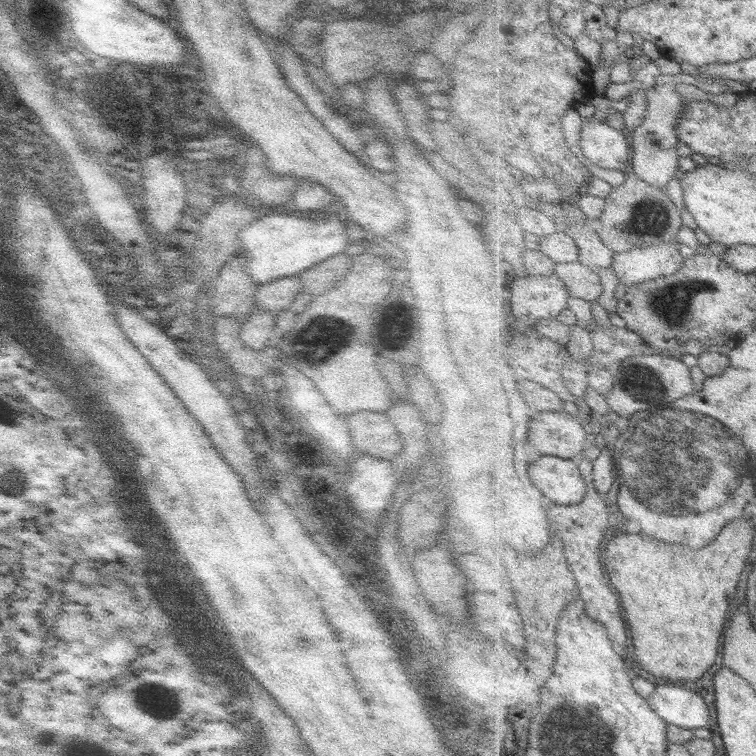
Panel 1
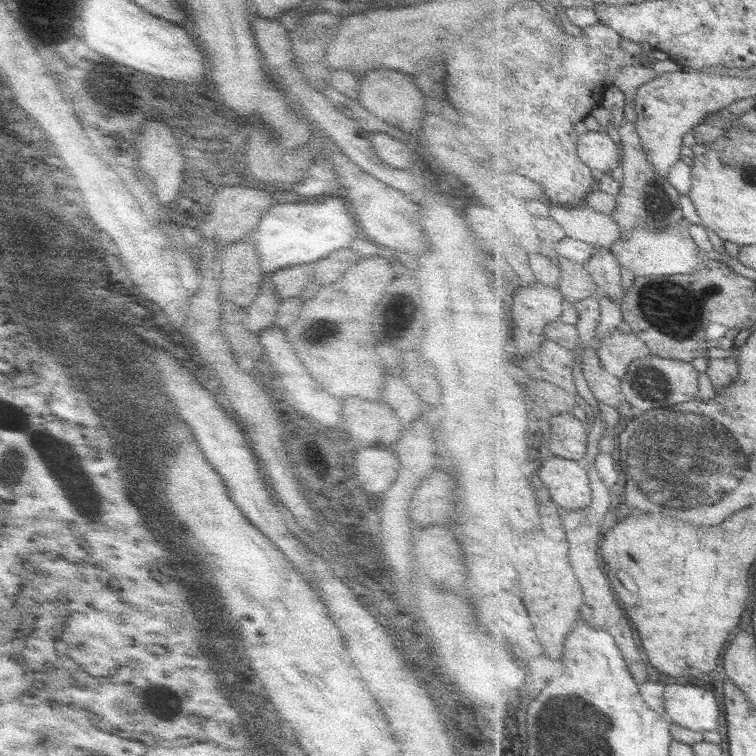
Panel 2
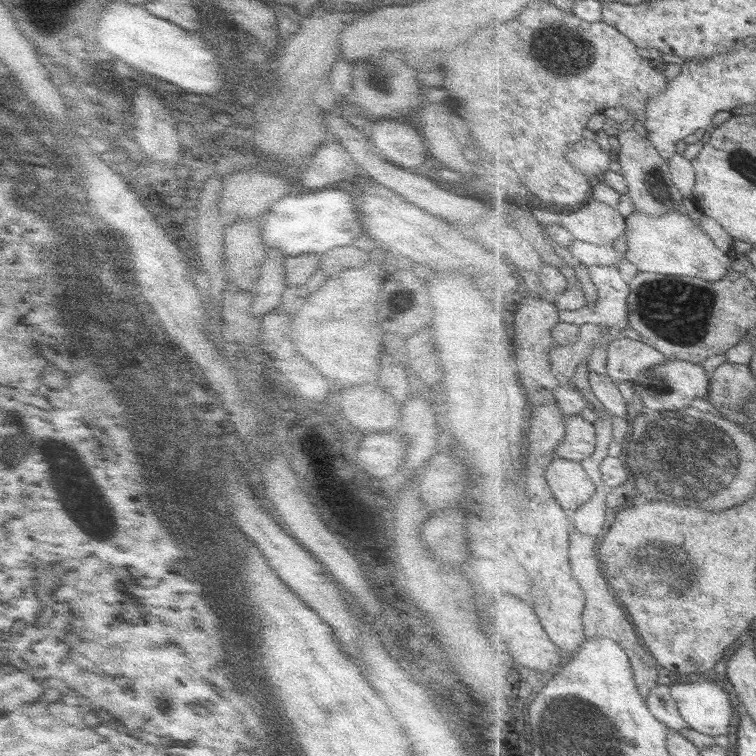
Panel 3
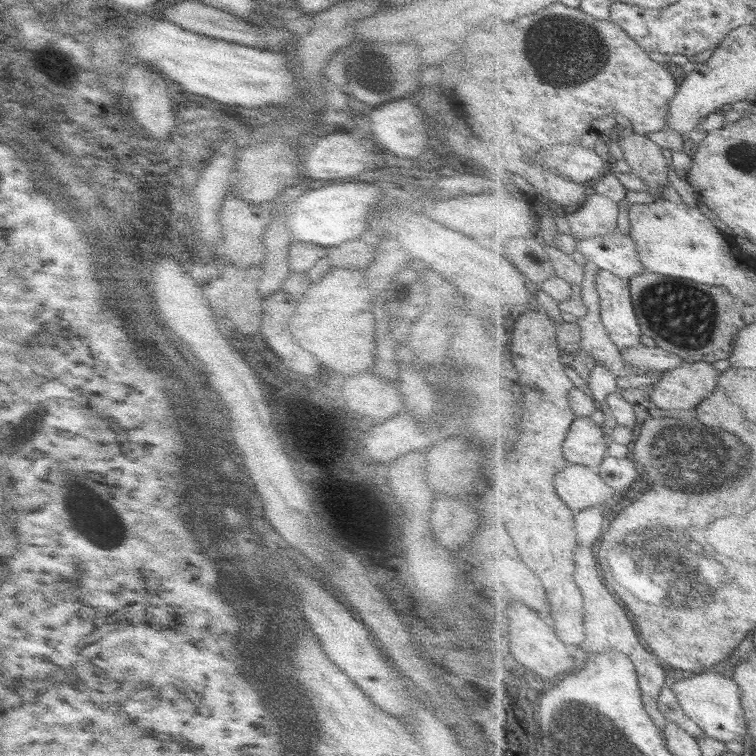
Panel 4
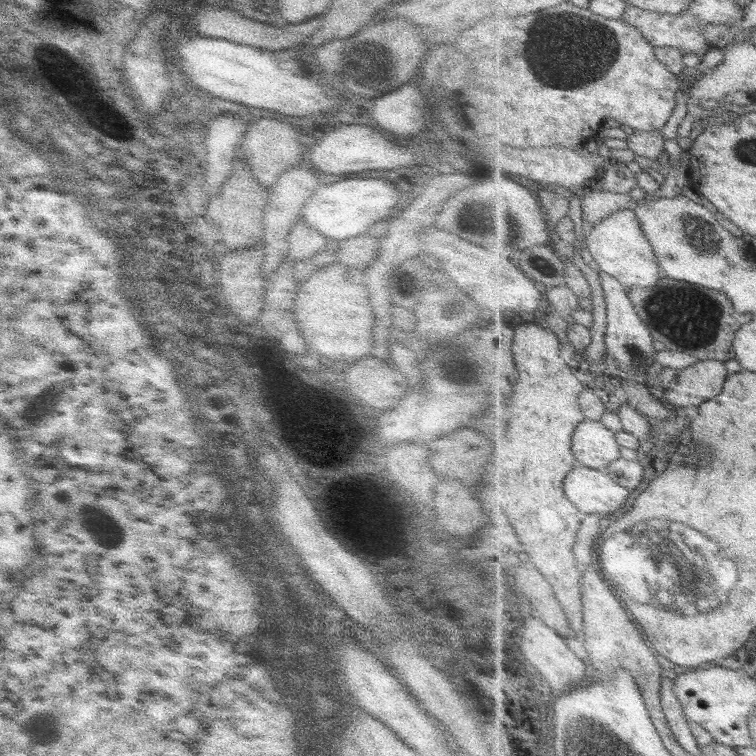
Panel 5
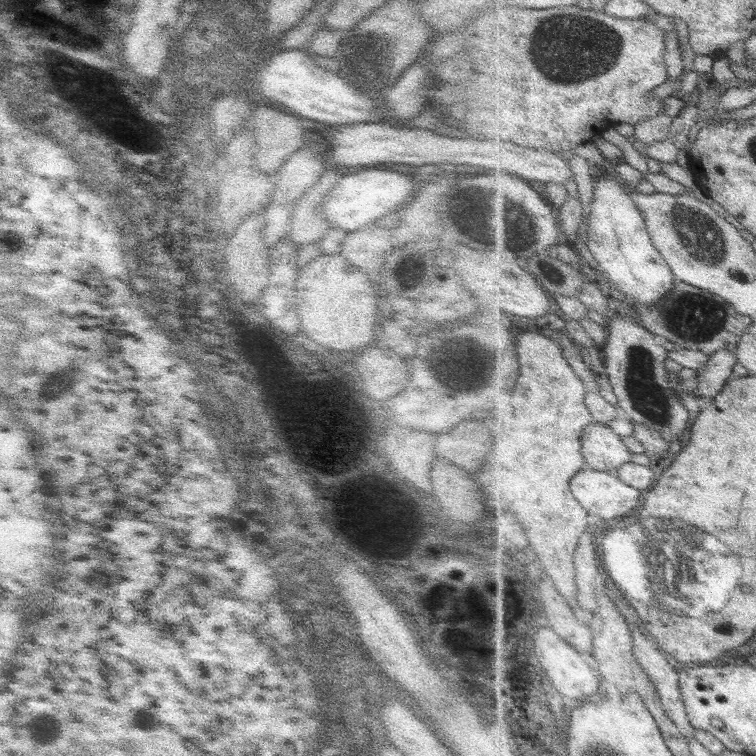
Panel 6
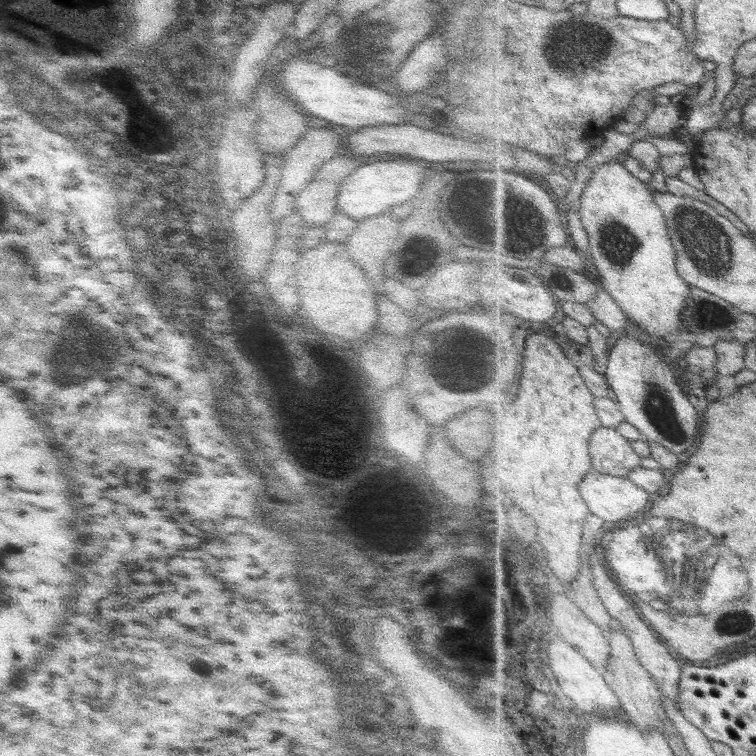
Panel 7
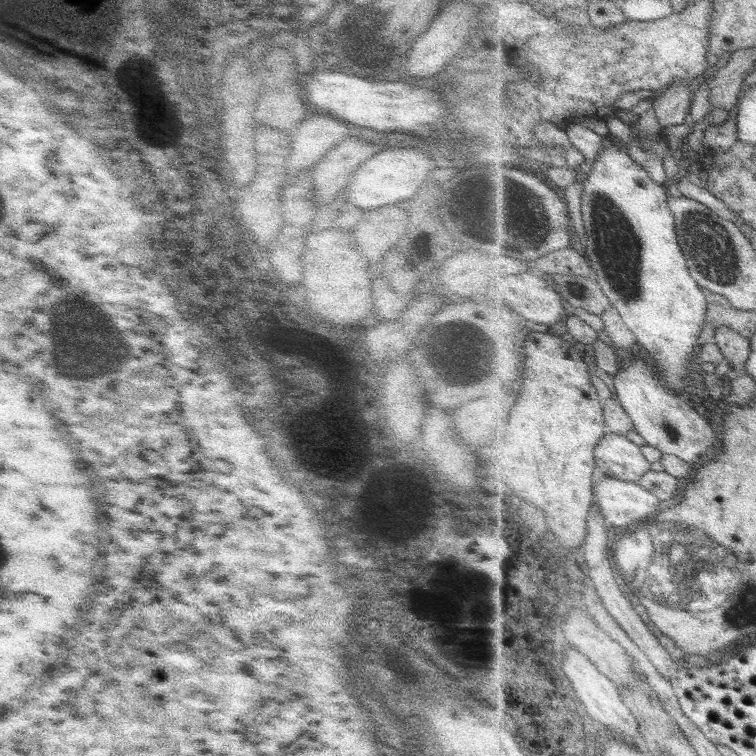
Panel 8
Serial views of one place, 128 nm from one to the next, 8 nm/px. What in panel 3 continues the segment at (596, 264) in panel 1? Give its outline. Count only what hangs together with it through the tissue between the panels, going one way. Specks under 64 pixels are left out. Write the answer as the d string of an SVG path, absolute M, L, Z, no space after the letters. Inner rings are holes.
M590 266L588 274L597 290L597 300L594 306L585 306L576 311L562 311L560 322L572 323L576 326L594 324L605 326L613 338L625 336L624 330L630 328L630 283L624 275L619 273L619 267L611 266Z

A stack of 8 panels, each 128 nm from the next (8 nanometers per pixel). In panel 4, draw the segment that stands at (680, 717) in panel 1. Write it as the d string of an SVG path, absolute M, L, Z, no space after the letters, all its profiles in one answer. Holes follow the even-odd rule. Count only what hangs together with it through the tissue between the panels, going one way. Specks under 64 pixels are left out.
M715 668L709 670L695 674L693 678L672 684L672 691L678 698L684 713L703 728L707 737L721 742L737 741L741 743L745 734L750 736L750 727L743 708L743 690L735 682L733 676L727 675L725 672L717 672Z

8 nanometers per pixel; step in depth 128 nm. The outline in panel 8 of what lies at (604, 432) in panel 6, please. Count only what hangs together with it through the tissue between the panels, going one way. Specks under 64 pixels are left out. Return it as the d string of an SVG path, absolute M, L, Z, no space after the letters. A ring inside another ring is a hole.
M619 434L603 437L595 449L595 458L598 472L627 482L638 483L651 470L651 462L643 454L642 446Z

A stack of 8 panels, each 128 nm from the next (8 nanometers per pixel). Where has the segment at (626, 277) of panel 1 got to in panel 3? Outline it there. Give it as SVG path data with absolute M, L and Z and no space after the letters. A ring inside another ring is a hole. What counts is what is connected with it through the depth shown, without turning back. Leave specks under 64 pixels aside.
M667 210L667 214L654 216L632 212L626 217L626 259L641 272L659 272L671 276L701 277L707 281L721 281L731 272L729 256L721 252L713 240L691 220L691 214Z

